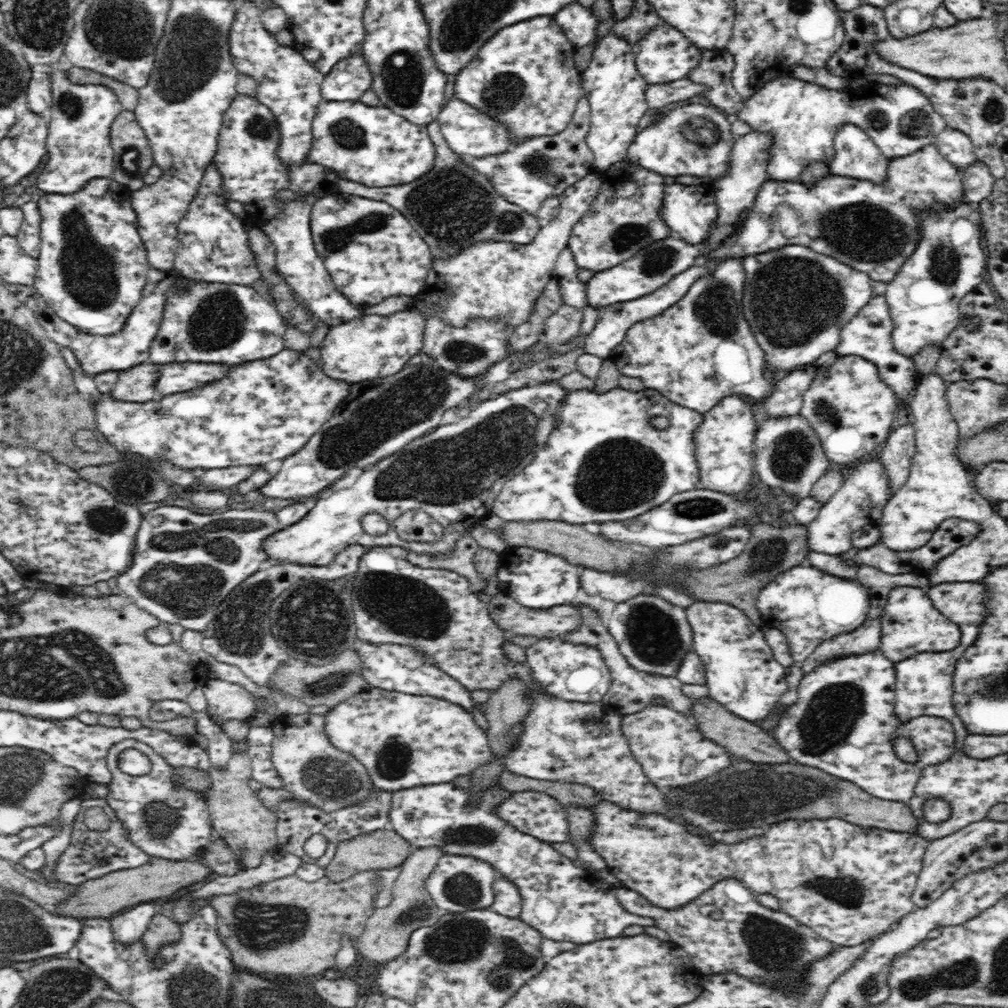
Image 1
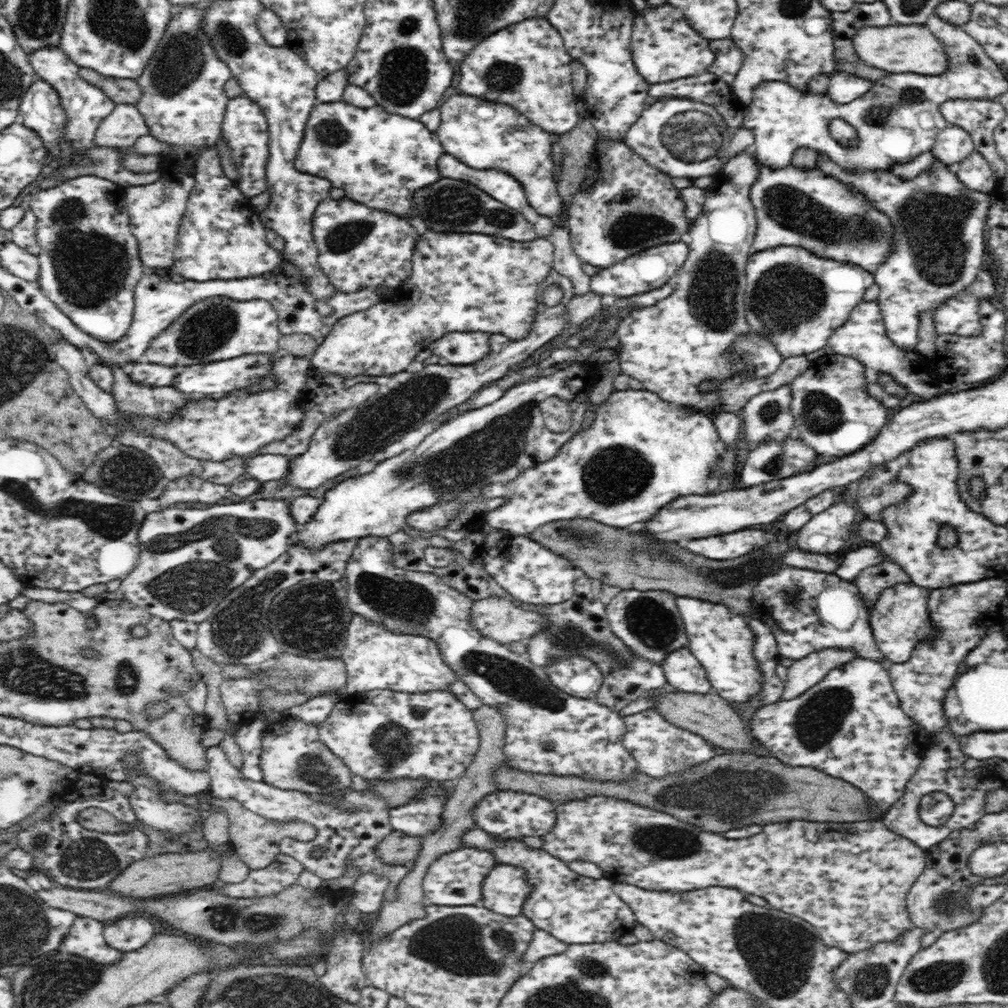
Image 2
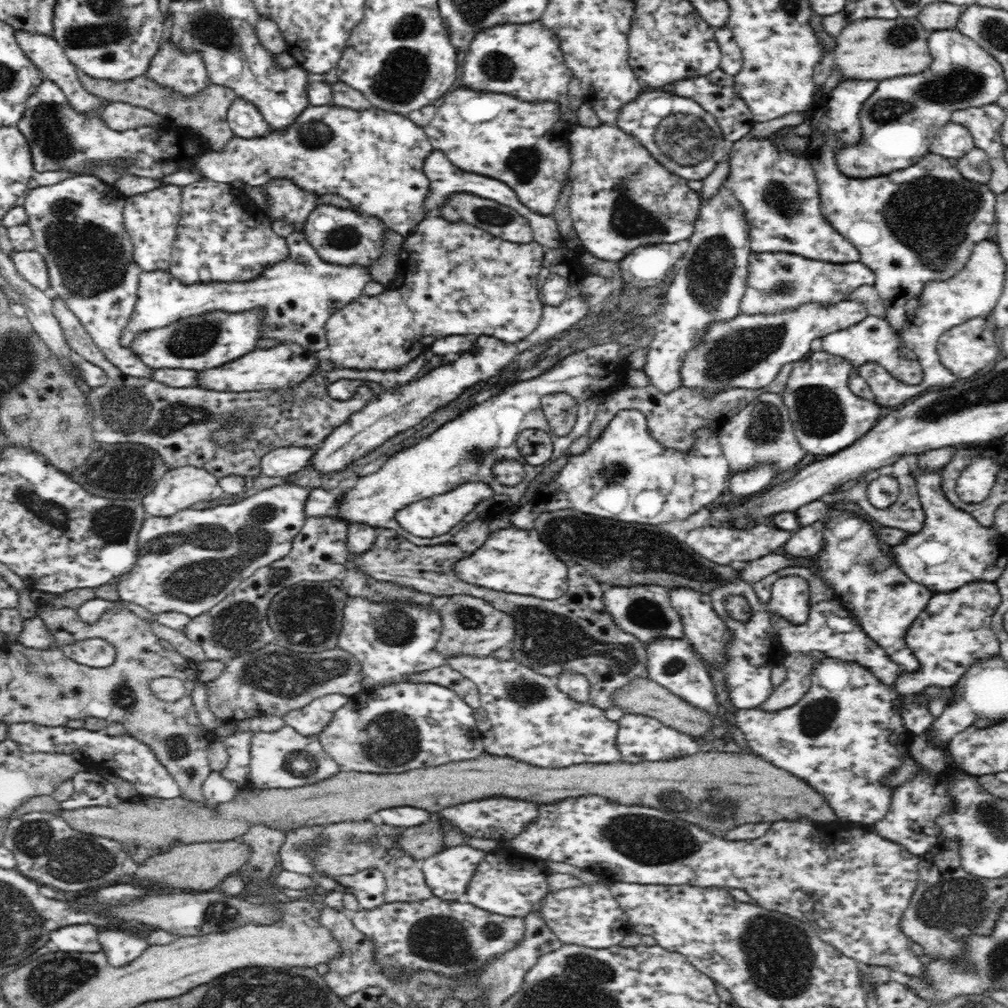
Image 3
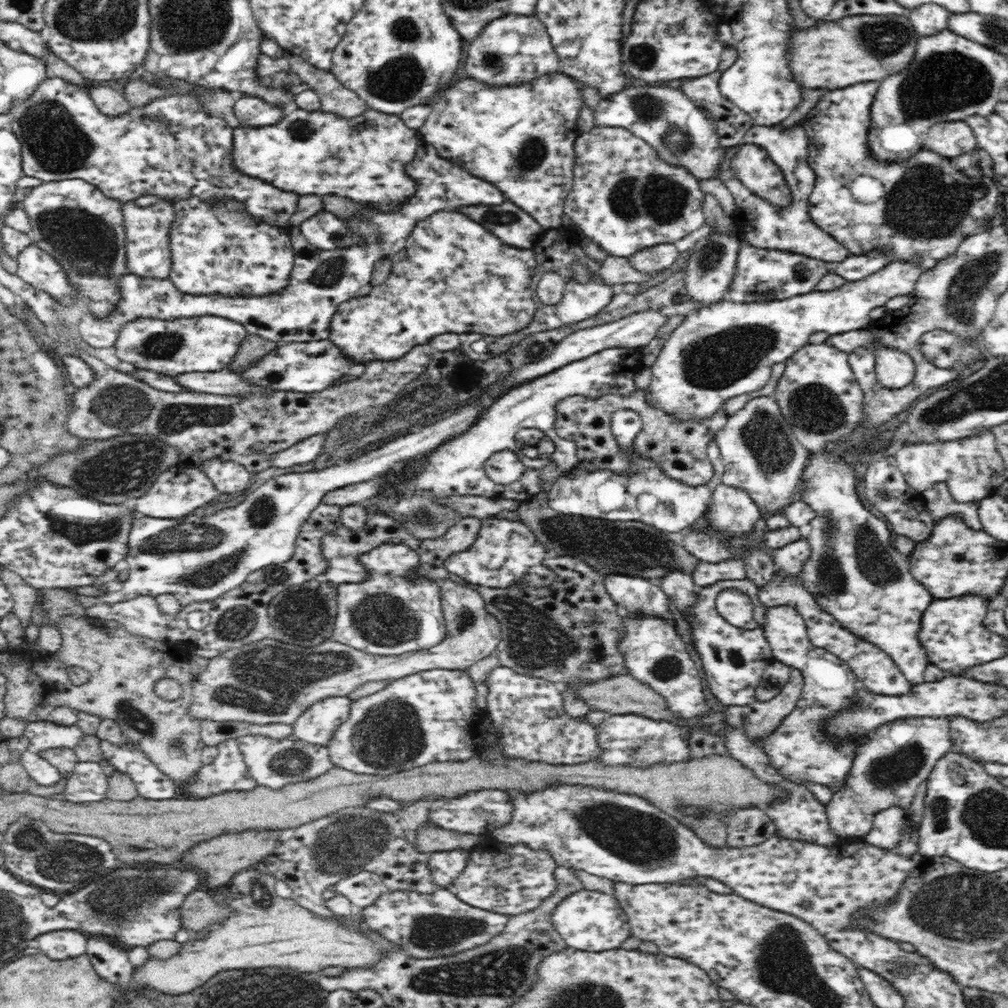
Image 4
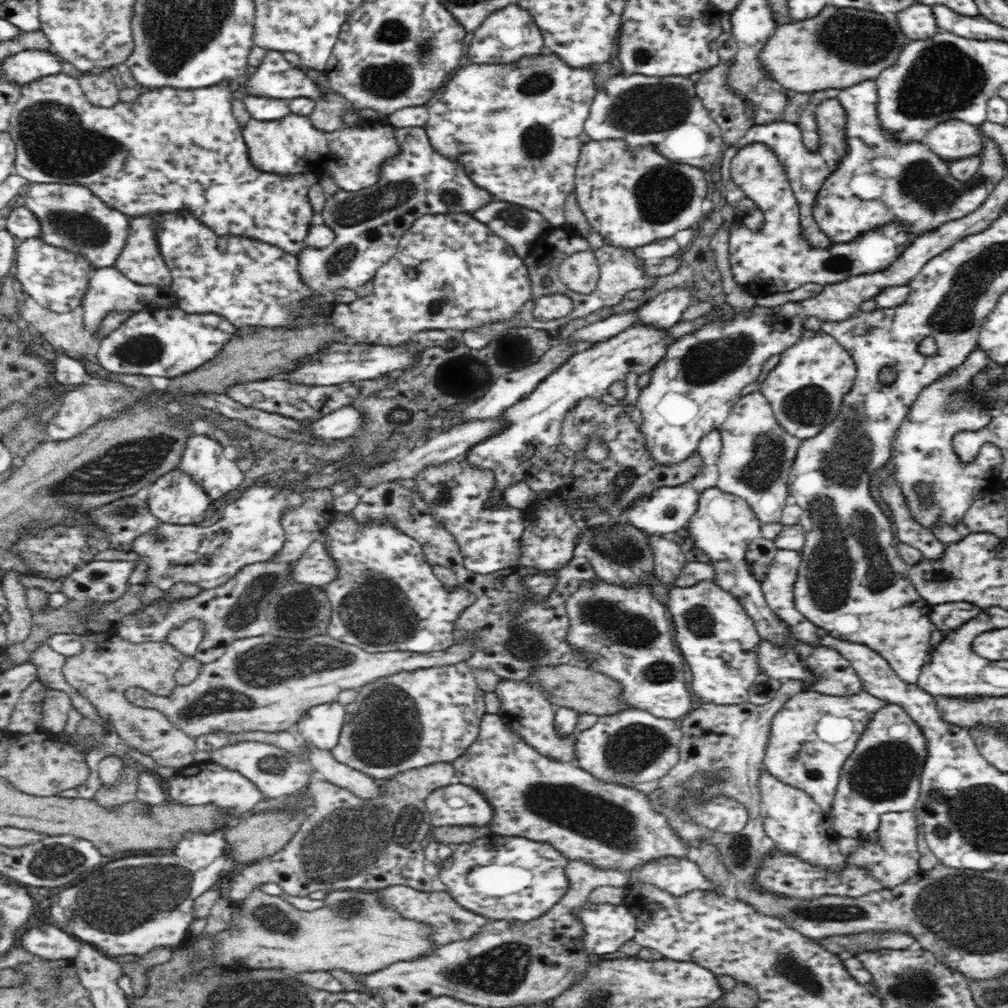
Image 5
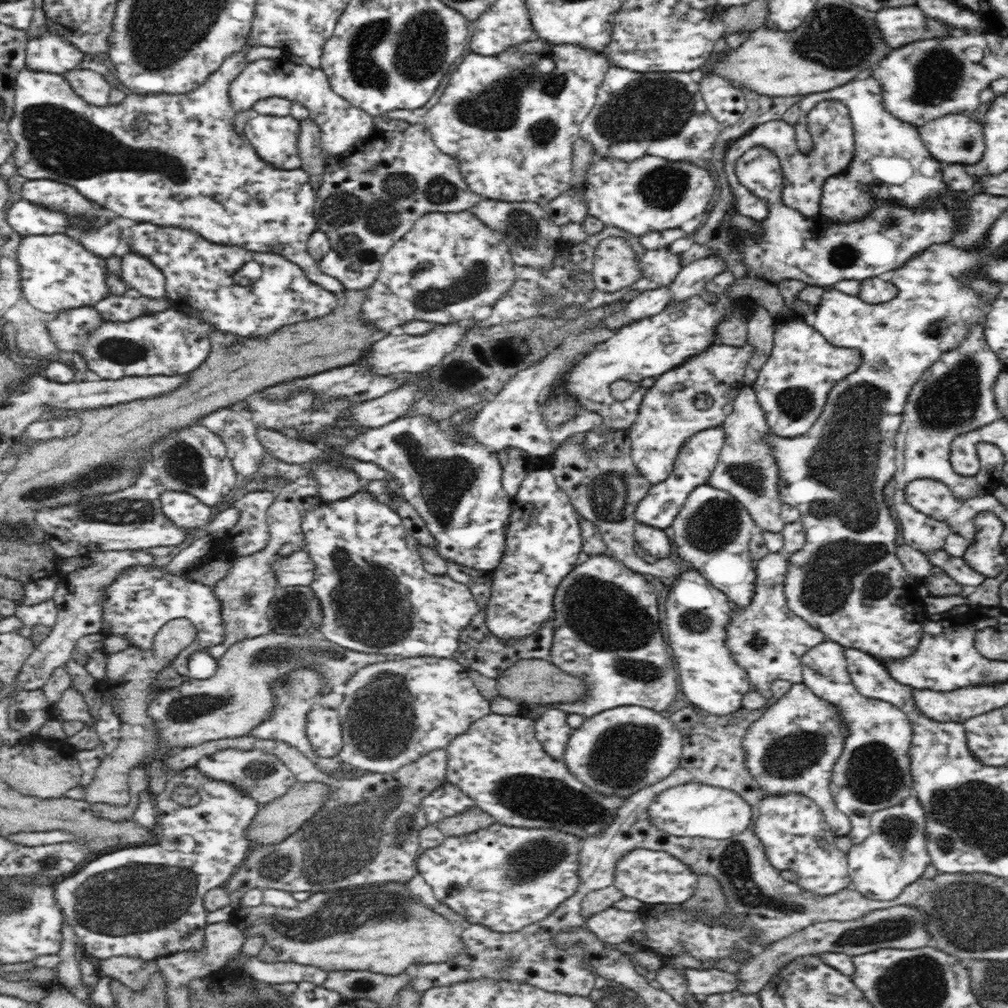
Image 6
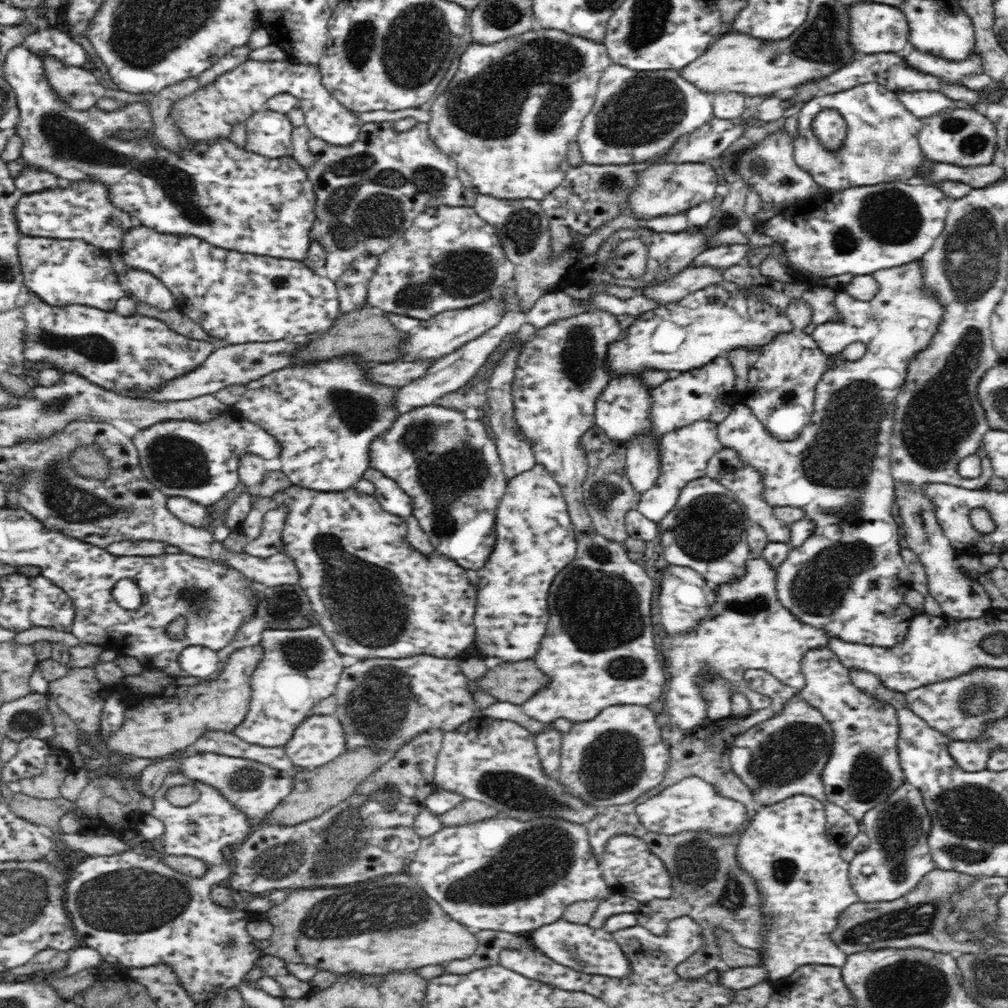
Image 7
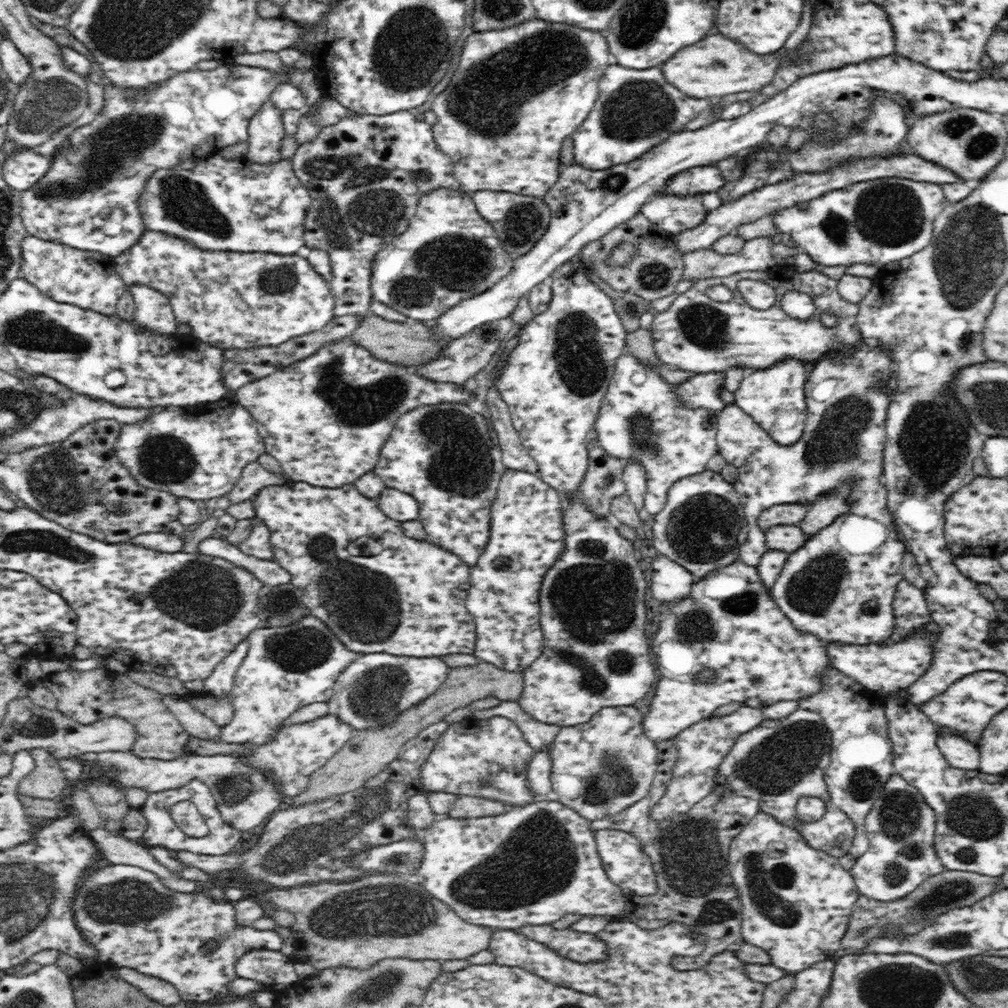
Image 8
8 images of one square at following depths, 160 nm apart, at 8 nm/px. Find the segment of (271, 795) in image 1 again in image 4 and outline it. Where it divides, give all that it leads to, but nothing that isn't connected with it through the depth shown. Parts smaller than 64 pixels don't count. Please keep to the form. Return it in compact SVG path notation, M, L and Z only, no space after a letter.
M246 735L238 737L236 742L253 781L274 790L289 784L315 779L327 770L335 768L327 747L300 741L296 736L276 740L262 735Z

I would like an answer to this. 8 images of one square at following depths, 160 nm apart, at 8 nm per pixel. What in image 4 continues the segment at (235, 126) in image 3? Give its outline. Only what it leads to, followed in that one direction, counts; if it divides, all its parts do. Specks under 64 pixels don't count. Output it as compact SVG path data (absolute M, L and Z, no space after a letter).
M249 95L237 97L234 113L242 126L272 126L284 118L282 107Z

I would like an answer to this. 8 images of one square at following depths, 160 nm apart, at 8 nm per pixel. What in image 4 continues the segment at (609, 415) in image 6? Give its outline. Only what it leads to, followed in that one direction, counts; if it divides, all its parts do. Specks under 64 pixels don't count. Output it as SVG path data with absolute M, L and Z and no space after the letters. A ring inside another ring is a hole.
M611 347L605 350L596 352L588 356L588 358L578 359L574 362L569 362L548 374L539 376L530 382L521 384L520 386L511 388L506 394L503 394L499 399L496 399L482 414L481 417L463 434L446 442L443 442L440 446L437 446L433 451L426 454L425 461L423 462L423 469L411 479L404 479L397 485L390 485L387 489L384 489L378 496L366 503L368 509L379 510L379 512L387 512L390 516L393 516L396 520L402 520L407 529L416 538L436 538L436 536L442 536L446 532L448 526L452 526L454 520L461 518L459 514L447 507L436 505L430 498L436 496L436 498L444 498L444 496L450 496L450 494L468 494L468 496L486 496L493 500L501 498L511 499L523 499L530 496L534 496L538 493L545 493L553 485L553 482L543 482L539 477L540 469L545 462L534 461L524 456L516 449L515 436L520 429L538 429L544 432L548 438L554 443L554 452L551 454L550 461L557 464L558 478L567 477L570 472L575 468L576 464L576 448L574 443L565 441L558 436L555 431L555 410L556 405L565 398L568 397L588 397L598 398L604 395L620 395L623 397L629 397L633 395L638 388L634 383L634 375L642 366L630 366L636 360L634 356L636 350L632 348ZM502 450L514 451L514 454L522 460L524 465L524 472L522 476L512 482L510 485L498 484L488 478L485 471L485 462L497 452ZM396 492L405 492L403 497L398 497ZM426 515L428 520L423 521L423 516Z

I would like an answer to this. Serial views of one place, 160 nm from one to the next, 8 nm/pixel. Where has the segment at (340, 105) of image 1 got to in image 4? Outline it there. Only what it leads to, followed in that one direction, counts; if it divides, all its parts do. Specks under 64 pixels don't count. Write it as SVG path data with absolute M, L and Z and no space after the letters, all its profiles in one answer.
M294 110L272 126L240 126L234 129L233 164L248 176L262 179L282 190L304 194L338 194L355 203L366 203L378 211L394 211L406 203L418 183L408 177L405 166L413 160L422 142L418 130L404 125L398 115L368 110L362 116L339 118L320 111Z

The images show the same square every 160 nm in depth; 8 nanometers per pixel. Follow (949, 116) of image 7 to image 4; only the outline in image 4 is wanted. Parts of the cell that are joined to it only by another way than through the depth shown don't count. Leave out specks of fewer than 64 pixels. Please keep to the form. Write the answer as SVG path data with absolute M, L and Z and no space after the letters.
M952 121L932 125L923 139L923 149L953 159L978 149L978 140L966 121Z

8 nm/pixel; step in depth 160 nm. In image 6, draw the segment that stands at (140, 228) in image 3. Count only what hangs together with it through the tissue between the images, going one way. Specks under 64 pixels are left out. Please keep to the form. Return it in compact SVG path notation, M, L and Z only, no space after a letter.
M129 252L122 257L121 271L123 280L129 285L132 293L150 299L168 299L165 289L164 273L146 257Z

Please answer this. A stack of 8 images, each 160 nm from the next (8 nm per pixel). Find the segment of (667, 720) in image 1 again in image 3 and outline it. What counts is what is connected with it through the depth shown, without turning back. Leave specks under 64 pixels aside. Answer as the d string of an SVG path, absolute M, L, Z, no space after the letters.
M628 713L617 720L618 734L616 734L616 749L622 757L623 763L636 764L638 762L658 762L682 757L689 757L698 752L696 738L666 726L657 718L643 714Z

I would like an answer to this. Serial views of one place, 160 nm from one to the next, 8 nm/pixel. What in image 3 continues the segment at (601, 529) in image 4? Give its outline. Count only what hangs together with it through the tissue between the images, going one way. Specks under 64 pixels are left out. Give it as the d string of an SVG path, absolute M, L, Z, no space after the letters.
M544 510L534 515L533 528L538 531L541 541L549 546L549 550L566 564L578 564L588 570L598 583L608 583L612 586L633 586L633 585L657 585L666 589L679 587L690 587L700 593L709 594L715 587L727 583L741 582L739 570L736 565L718 565L697 553L690 552L690 547L678 538L674 538L670 532L662 530L660 526L636 524L632 528L630 540L630 524L618 522L618 519L600 518L591 514L584 514L577 510Z

